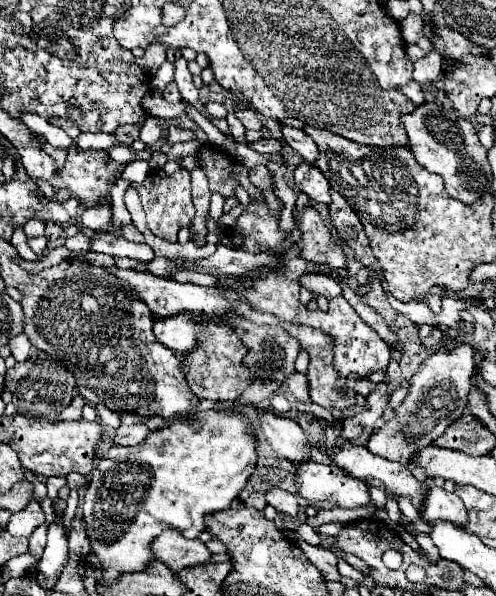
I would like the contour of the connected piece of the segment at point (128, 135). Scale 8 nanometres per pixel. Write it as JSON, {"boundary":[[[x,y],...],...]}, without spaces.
{"boundary":[[[121,126],[121,128],[117,128],[115,136],[117,136],[117,140],[121,144],[133,144],[137,140],[137,136],[139,136],[139,130],[135,126]]]}

